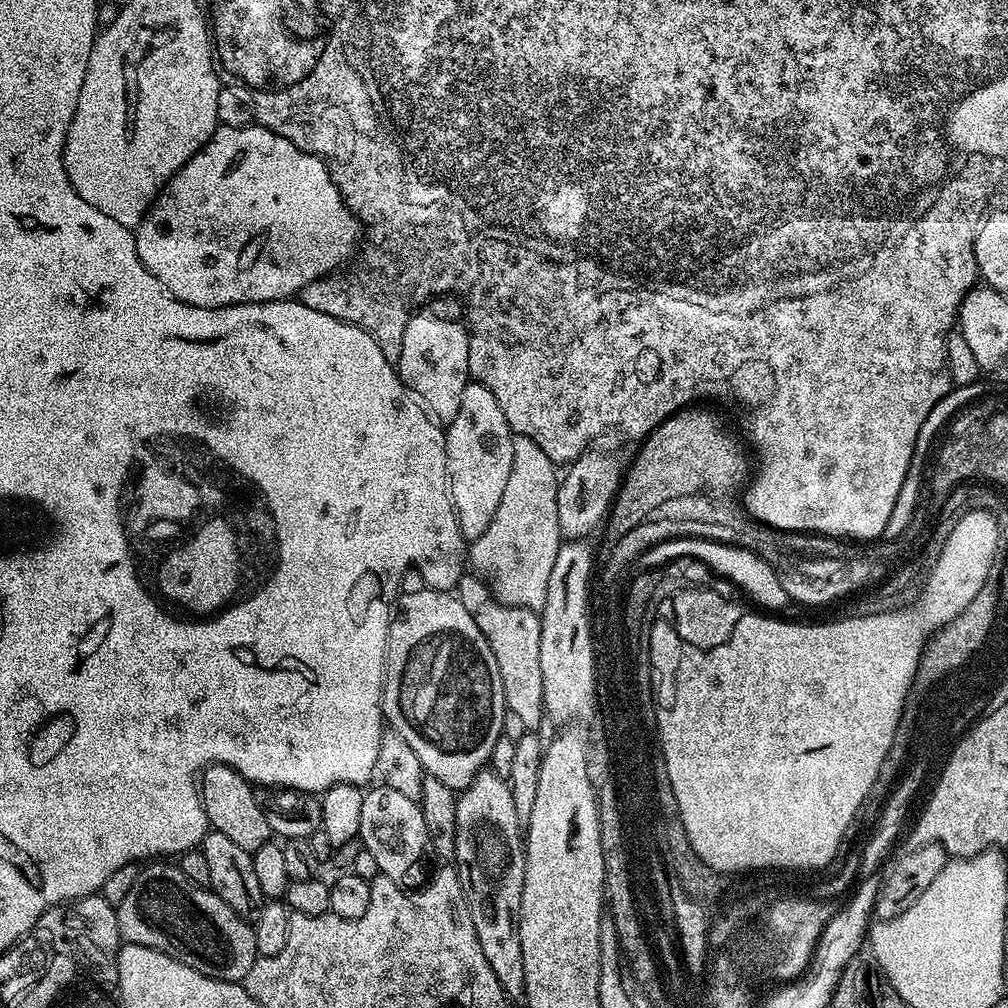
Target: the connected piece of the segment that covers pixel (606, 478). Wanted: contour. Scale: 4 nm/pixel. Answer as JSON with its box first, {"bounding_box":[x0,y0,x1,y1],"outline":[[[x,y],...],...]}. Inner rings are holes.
{"bounding_box":[558,444,624,539],"outline":[[[594,444],[569,465],[558,490],[558,524],[561,537],[585,539],[605,521],[623,479],[624,464],[603,444]]]}

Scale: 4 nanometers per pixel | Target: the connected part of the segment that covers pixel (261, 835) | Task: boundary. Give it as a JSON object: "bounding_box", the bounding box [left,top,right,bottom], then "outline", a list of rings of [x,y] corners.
{"bounding_box":[198,764,274,852],"outline":[[[210,764],[198,776],[200,801],[209,825],[226,834],[237,846],[247,852],[257,852],[263,844],[273,839],[274,833],[264,813],[264,805],[252,791],[253,785],[228,764]]]}

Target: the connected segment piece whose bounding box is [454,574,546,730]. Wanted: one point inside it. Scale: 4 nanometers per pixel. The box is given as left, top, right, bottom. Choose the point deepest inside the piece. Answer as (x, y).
(514, 635)

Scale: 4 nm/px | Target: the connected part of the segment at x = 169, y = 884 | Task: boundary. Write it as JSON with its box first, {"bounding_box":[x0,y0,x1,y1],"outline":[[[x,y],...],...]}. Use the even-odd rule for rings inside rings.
{"bounding_box":[115,862,258,982],"outline":[[[152,862],[147,866],[141,867],[138,878],[134,882],[134,886],[130,886],[130,891],[126,893],[126,898],[122,898],[119,904],[115,905],[116,917],[118,918],[118,930],[120,931],[121,941],[137,944],[138,946],[146,946],[158,950],[162,954],[166,954],[170,958],[174,958],[178,962],[182,962],[186,966],[190,966],[194,970],[198,970],[198,974],[206,974],[215,980],[230,980],[233,982],[243,982],[246,974],[250,970],[250,966],[254,966],[258,955],[256,950],[256,930],[255,927],[245,917],[239,916],[234,910],[230,910],[230,906],[226,906],[226,902],[222,902],[222,898],[218,898],[218,894],[213,892],[211,887],[203,884],[195,884],[186,874],[180,872],[179,867],[172,868],[168,862]]]}

